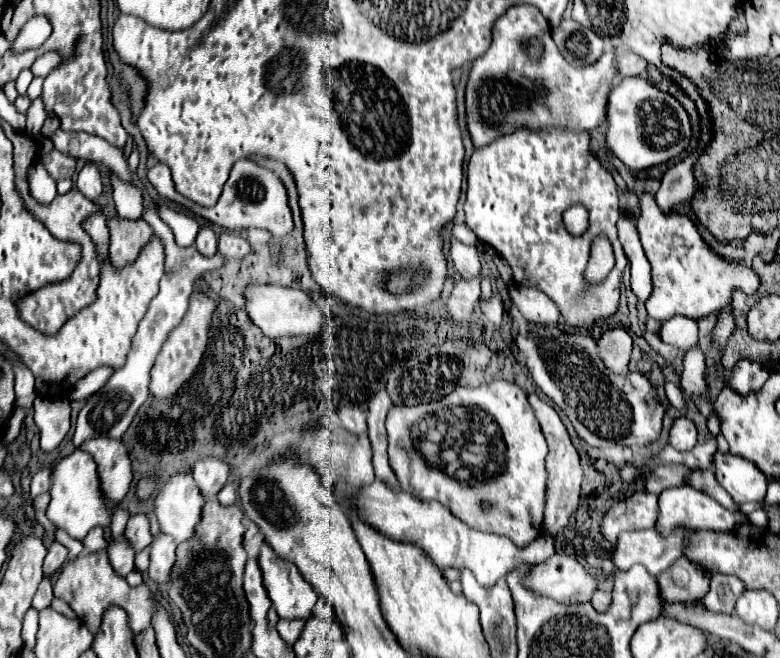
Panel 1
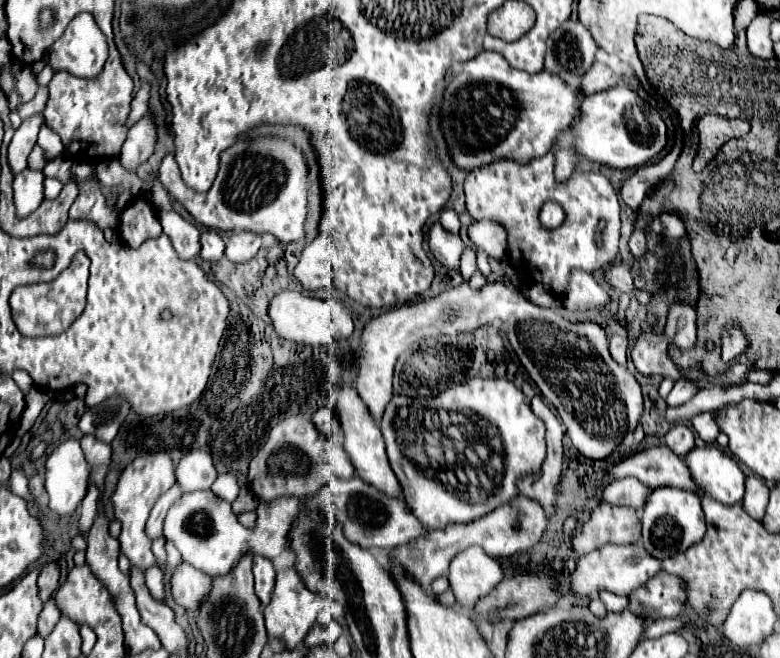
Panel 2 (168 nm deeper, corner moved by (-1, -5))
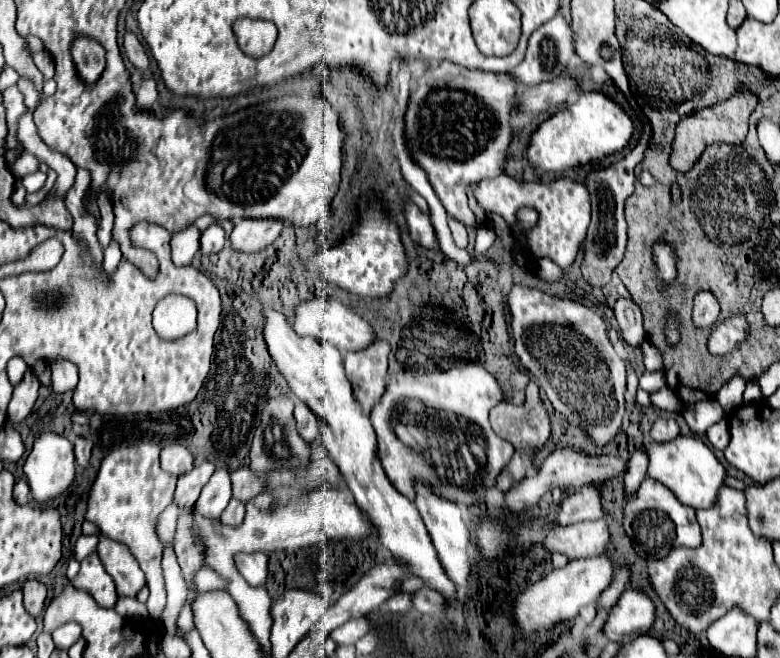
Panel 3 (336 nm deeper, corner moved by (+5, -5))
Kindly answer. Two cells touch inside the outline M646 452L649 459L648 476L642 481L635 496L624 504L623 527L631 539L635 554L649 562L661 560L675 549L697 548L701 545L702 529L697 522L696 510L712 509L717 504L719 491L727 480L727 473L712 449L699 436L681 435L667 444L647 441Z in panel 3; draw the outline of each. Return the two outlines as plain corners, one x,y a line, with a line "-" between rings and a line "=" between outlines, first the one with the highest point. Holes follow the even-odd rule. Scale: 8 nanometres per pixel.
681,435
667,444
647,441
646,452
648,476
671,489
681,503
696,510
712,509
717,504
719,491
727,480
726,469
699,436
=
647,476
634,497
625,502
623,527
630,537
633,550
646,562
661,560
679,548
697,548
702,542
702,529
697,522
696,509
681,503
663,483

